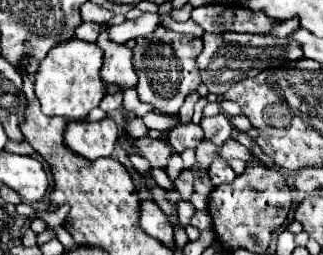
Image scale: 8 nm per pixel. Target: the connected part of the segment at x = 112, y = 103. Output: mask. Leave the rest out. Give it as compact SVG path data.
M117 92L117 94L113 94L113 96L105 96L105 98L101 100L99 108L105 110L105 112L111 112L111 110L117 110L117 108L121 106L121 102L123 102L123 94Z

